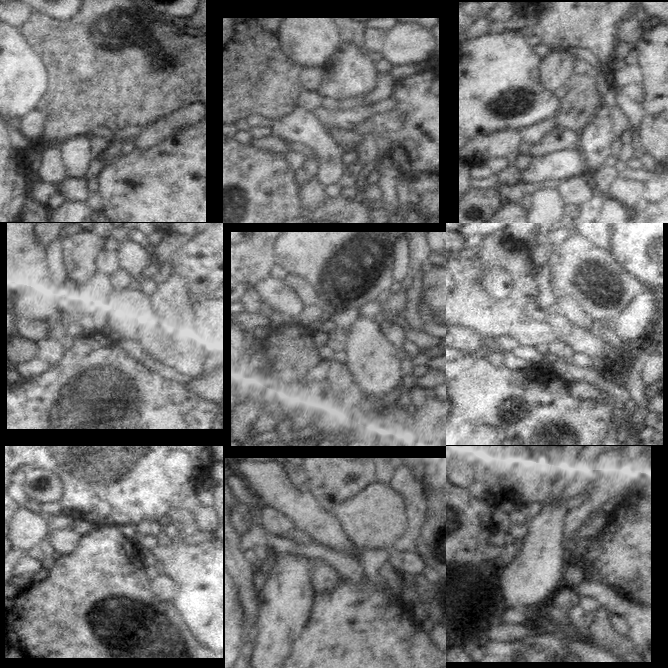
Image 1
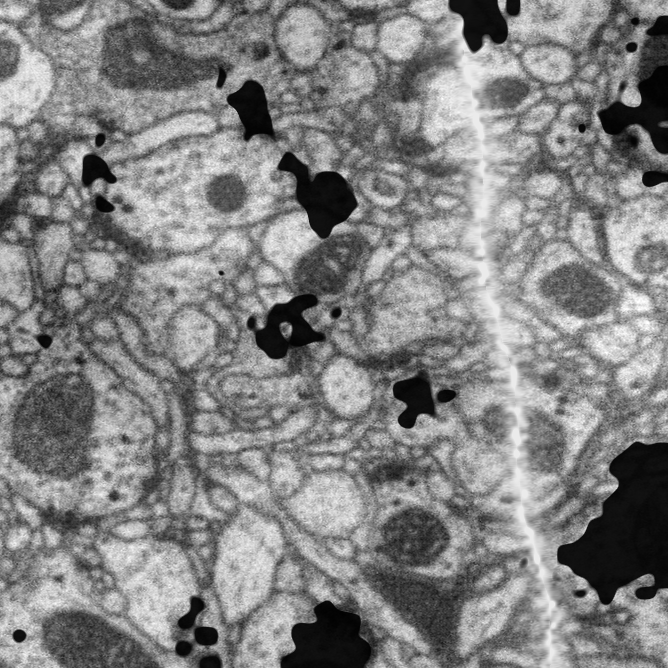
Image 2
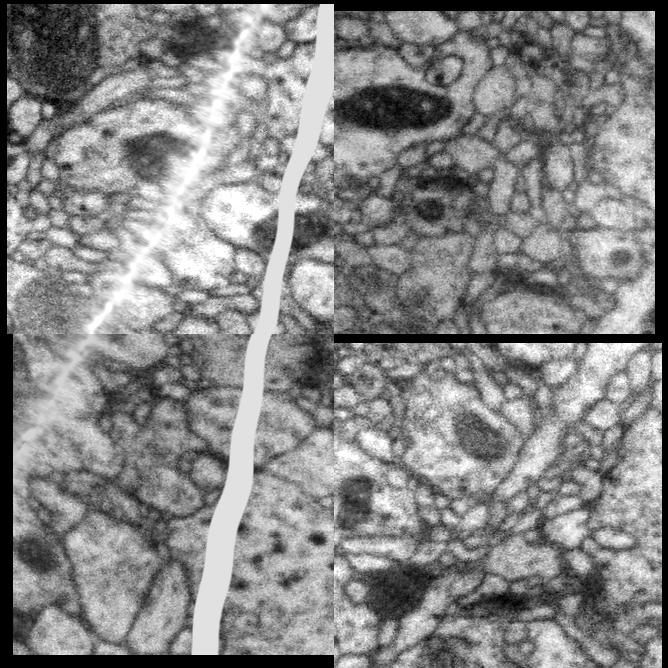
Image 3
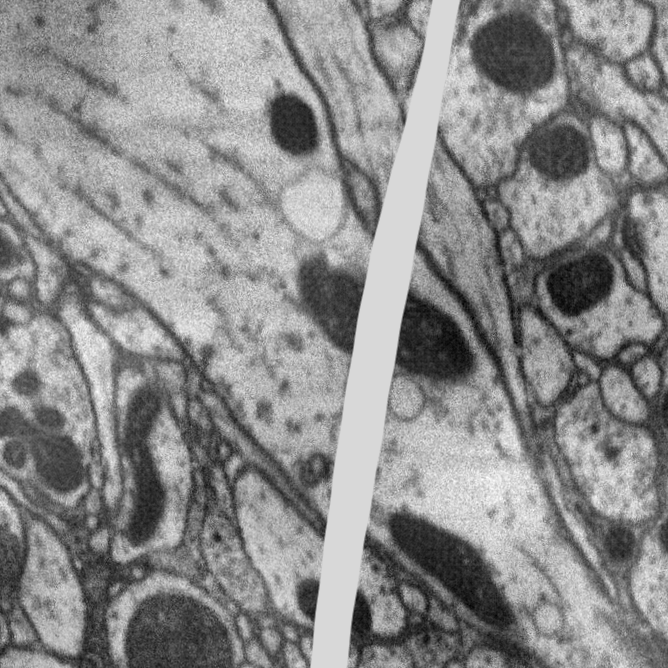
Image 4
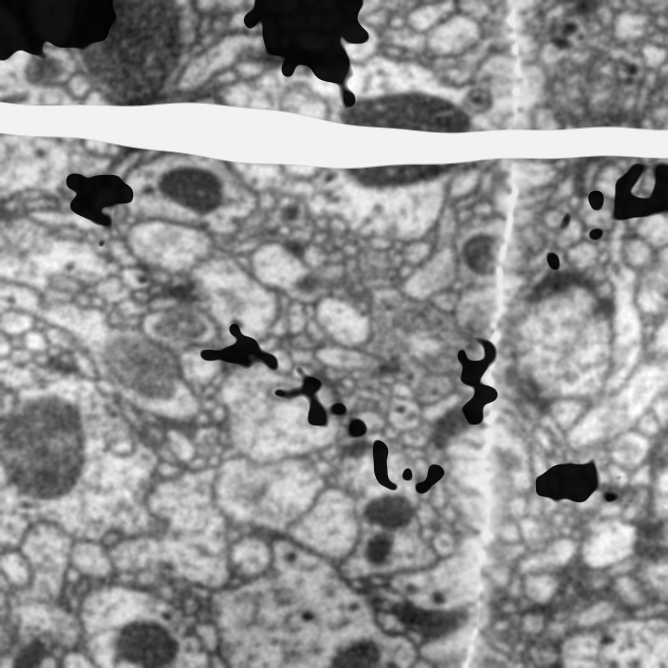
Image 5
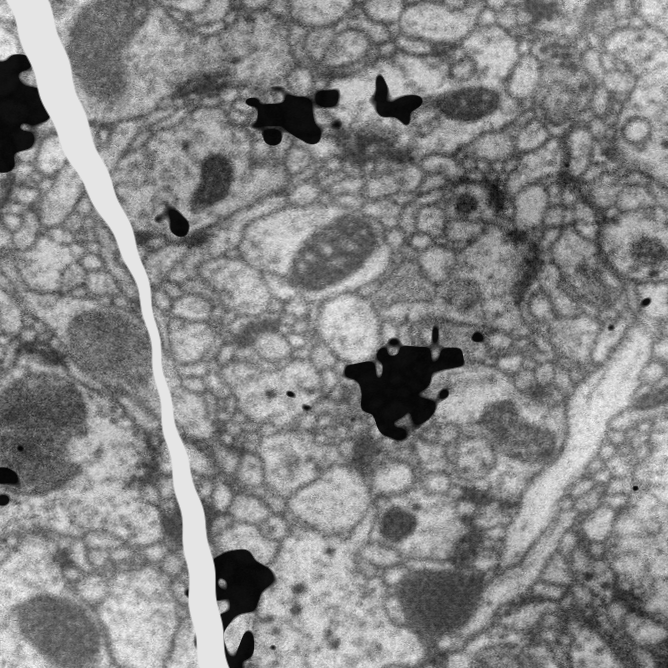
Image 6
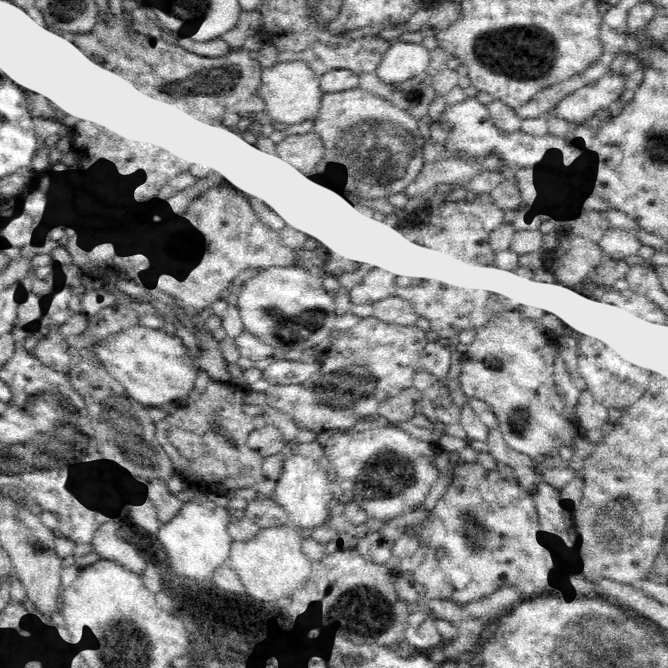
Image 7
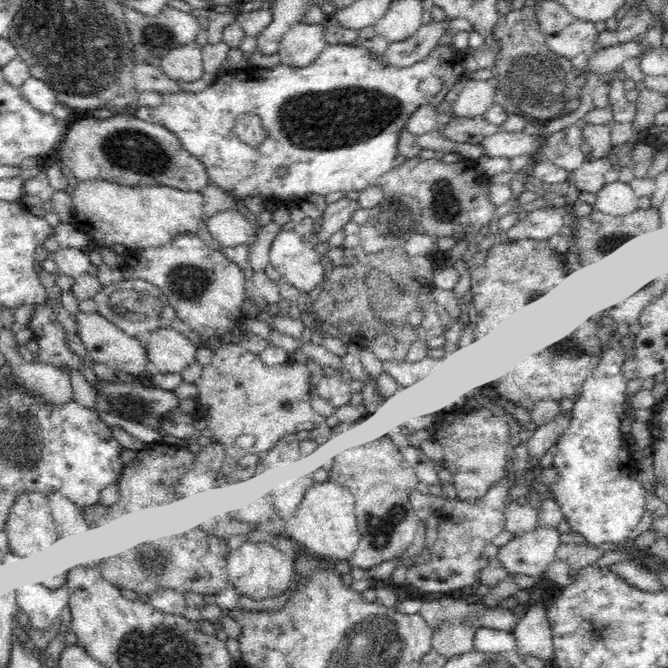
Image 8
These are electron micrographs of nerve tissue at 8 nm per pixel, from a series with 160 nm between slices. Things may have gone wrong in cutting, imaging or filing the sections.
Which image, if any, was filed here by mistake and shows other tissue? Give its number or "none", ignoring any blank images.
4

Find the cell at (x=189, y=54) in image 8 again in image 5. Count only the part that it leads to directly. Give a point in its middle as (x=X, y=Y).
(x=224, y=55)

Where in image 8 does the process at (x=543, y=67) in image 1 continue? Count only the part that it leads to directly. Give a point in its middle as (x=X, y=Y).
(x=476, y=96)

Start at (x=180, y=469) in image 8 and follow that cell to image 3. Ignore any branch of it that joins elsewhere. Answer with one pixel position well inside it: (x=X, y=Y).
(x=153, y=450)

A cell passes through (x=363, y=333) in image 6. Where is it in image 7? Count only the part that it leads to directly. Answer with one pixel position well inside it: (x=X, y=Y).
(x=302, y=488)

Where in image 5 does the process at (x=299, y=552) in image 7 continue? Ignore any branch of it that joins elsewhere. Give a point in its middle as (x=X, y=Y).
(x=329, y=528)

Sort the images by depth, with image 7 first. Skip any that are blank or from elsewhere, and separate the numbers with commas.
7, 2, 1, 6, 3, 5, 8

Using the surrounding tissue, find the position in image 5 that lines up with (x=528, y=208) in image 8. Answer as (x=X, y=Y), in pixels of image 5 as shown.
(x=568, y=239)

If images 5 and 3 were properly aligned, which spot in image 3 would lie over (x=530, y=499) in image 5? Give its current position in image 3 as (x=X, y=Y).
(x=500, y=474)

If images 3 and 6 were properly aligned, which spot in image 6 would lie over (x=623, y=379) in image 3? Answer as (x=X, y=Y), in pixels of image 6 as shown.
(x=653, y=366)

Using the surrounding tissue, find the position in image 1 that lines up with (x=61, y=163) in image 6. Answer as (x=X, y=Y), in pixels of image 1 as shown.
(x=78, y=167)

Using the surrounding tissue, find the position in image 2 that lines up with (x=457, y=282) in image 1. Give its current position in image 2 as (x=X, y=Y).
(x=440, y=295)

